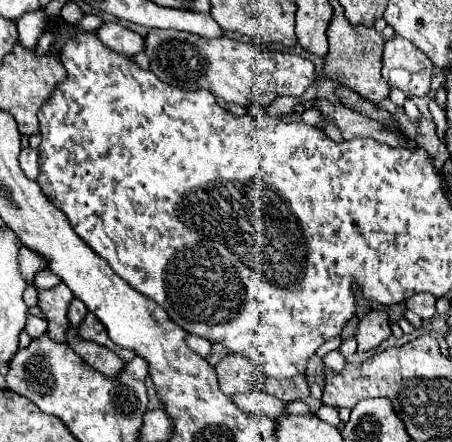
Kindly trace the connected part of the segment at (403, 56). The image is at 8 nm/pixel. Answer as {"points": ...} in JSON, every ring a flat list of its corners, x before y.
{"points":[[400,35,386,41,382,63,382,77,390,87,402,89,408,97,428,95,434,65,412,41]]}

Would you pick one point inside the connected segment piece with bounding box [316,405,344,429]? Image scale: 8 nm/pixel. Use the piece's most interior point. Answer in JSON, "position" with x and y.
{"position":[329,414]}

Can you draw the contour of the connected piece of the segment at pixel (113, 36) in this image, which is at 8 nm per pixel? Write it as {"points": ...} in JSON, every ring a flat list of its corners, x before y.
{"points":[[104,23,98,29,98,39,112,51,128,55,128,57,138,55,146,47,144,35,130,31,126,27,122,27,120,23]]}

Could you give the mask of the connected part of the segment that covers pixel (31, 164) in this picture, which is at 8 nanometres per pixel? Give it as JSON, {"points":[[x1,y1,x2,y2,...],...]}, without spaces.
{"points":[[22,149,20,153,20,167,26,173,26,177,30,177,32,181,38,179,38,151,36,149]]}

